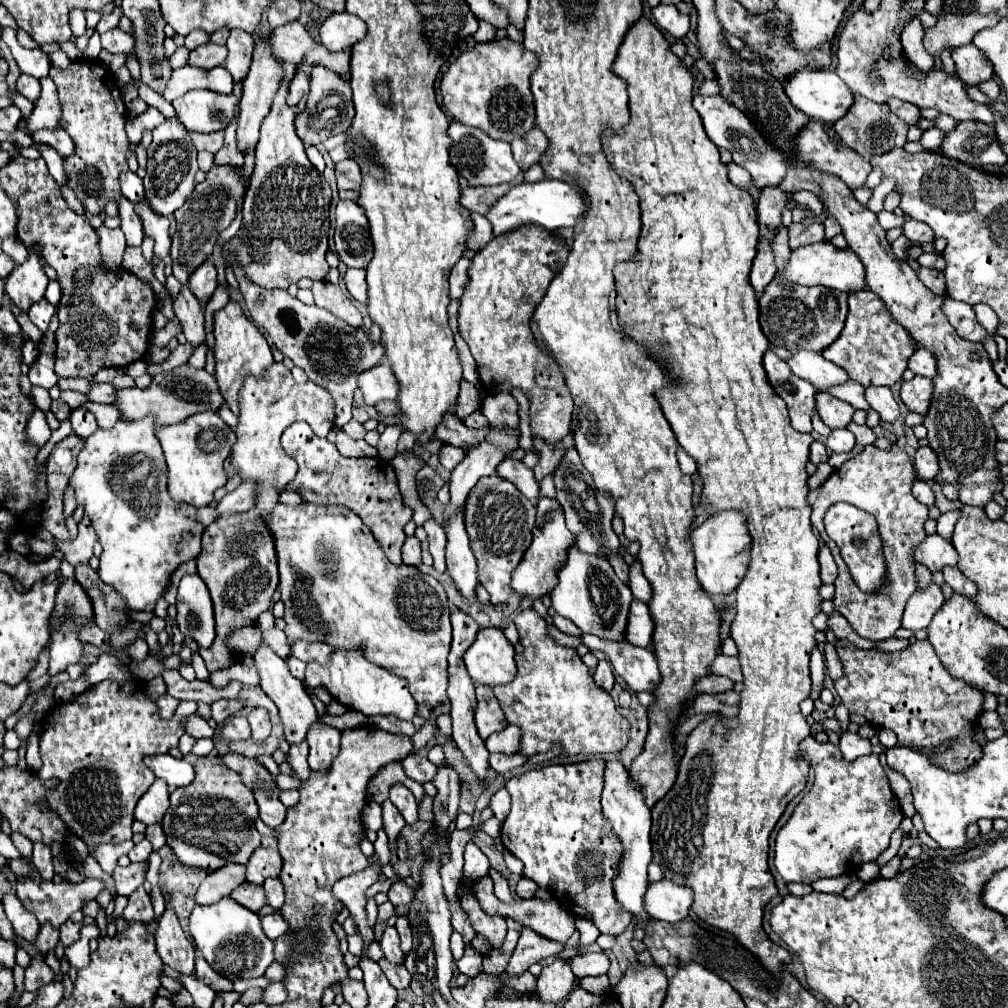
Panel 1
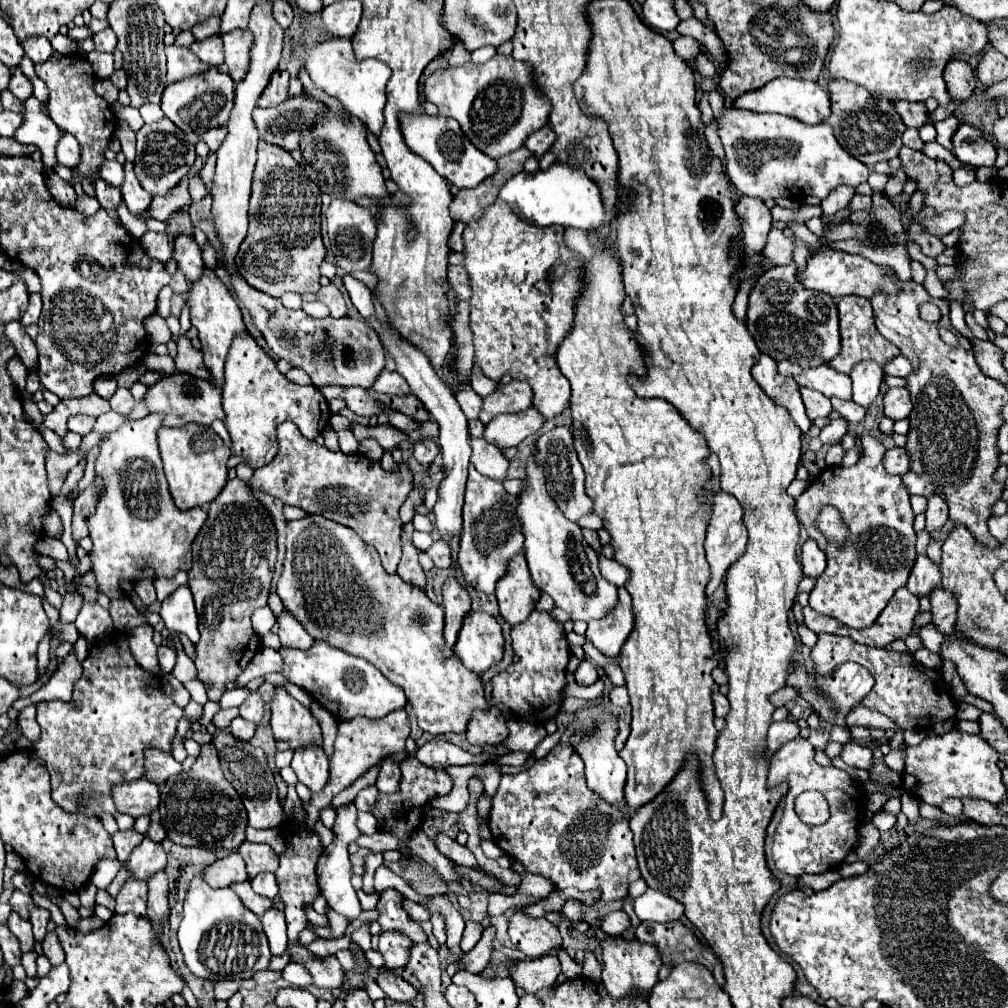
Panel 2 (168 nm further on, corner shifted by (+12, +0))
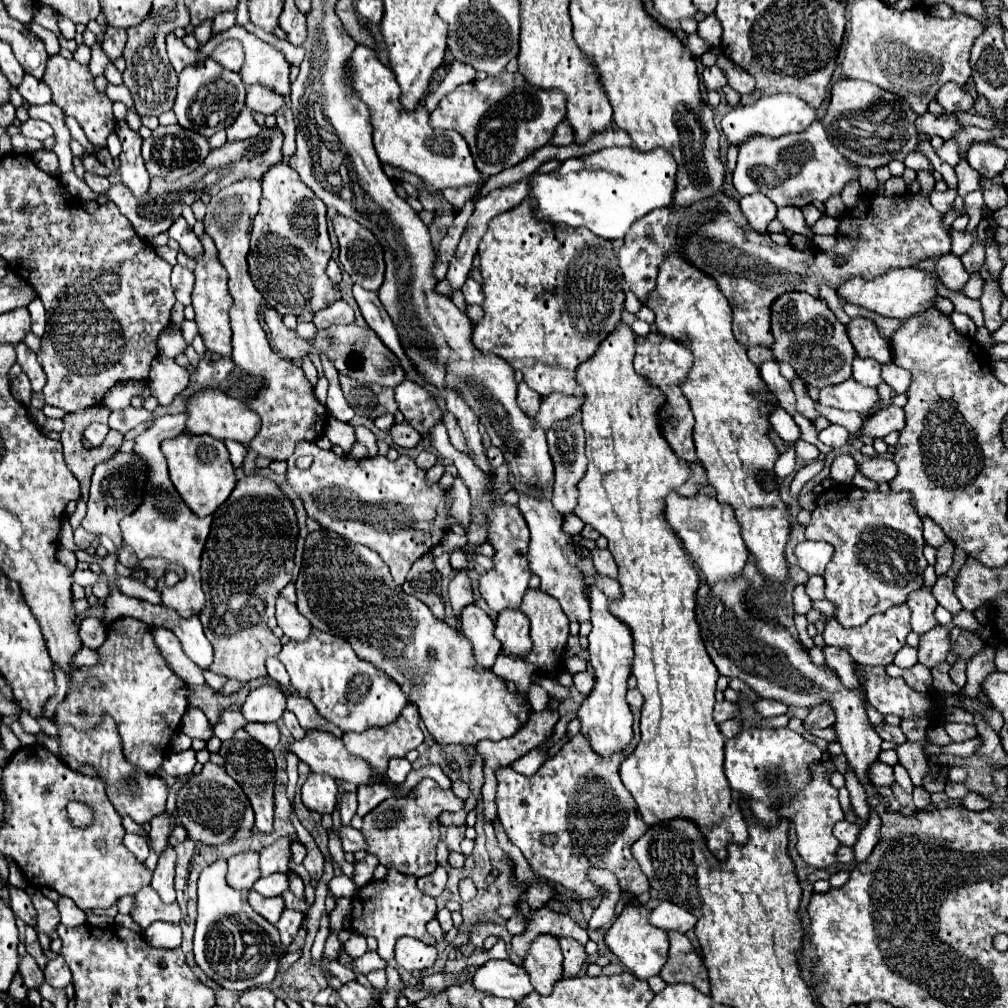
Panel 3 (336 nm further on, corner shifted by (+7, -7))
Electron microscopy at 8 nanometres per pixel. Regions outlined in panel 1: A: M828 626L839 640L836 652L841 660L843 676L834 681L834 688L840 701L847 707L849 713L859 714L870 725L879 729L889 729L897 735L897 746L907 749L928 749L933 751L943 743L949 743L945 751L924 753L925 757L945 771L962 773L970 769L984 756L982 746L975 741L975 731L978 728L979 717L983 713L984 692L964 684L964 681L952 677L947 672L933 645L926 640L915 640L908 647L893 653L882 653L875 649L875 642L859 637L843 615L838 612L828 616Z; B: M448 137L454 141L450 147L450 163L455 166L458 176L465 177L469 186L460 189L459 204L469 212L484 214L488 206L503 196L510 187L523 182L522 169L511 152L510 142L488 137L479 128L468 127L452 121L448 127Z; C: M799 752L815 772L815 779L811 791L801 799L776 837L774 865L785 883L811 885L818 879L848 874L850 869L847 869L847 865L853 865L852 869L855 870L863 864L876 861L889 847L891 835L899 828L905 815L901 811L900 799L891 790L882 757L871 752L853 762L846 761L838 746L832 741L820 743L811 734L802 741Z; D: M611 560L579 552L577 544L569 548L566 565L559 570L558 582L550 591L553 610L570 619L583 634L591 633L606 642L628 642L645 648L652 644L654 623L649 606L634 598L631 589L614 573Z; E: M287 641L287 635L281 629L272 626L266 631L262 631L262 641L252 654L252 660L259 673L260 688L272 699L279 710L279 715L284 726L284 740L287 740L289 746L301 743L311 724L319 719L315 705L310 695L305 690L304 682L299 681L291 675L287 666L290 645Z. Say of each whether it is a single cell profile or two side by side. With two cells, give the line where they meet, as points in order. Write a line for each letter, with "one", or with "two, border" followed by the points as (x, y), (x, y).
A: two, border (839, 640), (847, 640), (856, 647), (863, 649), (873, 648)
B: two, border (521, 174), (519, 173), (508, 183), (469, 186)
C: one
D: two, border (634, 598), (628, 609), (625, 630), (626, 641)
E: two, border (262, 641), (264, 640), (285, 659)

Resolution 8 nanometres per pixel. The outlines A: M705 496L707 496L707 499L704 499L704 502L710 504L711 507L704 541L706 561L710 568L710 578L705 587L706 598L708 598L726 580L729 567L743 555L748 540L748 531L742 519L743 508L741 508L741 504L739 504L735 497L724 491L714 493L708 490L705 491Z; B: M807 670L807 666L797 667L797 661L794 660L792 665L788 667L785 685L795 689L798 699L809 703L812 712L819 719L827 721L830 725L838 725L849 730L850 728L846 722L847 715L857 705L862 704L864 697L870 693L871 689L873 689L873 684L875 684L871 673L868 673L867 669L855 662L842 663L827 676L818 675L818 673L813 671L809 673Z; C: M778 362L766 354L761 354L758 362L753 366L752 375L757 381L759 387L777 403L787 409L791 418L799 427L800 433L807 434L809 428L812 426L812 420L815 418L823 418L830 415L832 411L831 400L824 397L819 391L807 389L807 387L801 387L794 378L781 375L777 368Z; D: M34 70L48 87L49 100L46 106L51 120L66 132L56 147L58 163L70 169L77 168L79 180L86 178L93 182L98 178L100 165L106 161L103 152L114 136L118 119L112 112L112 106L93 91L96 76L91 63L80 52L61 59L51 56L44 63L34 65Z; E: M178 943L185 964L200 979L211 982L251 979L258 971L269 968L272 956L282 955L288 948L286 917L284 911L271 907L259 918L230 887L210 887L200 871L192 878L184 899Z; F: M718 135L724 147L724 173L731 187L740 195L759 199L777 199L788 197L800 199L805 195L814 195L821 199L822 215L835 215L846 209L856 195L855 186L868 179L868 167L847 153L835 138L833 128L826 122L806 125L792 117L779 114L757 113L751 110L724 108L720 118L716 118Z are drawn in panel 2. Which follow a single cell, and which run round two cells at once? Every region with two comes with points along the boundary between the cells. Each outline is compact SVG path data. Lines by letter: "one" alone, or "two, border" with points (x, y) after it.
A: one
B: one
C: two, border (799, 385), (800, 399), (806, 415), (811, 420)
D: two, border (66, 132), (70, 132), (76, 138), (80, 148), (80, 160), (77, 167)
E: two, border (260, 917), (262, 930), (272, 955)
F: two, border (854, 187), (850, 184), (839, 184), (822, 200)

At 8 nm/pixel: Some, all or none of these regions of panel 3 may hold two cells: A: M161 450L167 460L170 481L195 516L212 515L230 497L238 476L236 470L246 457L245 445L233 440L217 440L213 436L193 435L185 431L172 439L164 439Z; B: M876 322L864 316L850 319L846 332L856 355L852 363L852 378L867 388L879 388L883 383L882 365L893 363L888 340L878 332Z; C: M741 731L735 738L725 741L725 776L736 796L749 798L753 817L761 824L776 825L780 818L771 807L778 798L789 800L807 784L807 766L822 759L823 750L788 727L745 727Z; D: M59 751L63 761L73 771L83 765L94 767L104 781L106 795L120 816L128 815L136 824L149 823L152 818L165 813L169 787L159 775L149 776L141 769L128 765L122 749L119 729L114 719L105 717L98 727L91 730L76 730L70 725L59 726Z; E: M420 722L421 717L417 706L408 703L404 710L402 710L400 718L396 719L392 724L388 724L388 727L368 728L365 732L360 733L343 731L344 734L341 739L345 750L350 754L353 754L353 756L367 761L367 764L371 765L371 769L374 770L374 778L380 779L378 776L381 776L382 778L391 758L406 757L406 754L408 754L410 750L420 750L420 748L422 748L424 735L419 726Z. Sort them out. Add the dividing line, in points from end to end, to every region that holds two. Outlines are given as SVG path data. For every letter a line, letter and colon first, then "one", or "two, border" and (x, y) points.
A: two, border (224, 441), (223, 443), (229, 454), (231, 464), (236, 469)
B: two, border (857, 356), (873, 358), (881, 365)
C: one
D: one
E: one

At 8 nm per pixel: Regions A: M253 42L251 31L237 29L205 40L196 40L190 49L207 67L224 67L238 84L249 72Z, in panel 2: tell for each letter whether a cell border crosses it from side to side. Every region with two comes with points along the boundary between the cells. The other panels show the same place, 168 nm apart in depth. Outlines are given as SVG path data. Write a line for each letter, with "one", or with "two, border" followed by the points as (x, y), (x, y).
A: two, border (221, 35), (224, 56), (223, 66)

